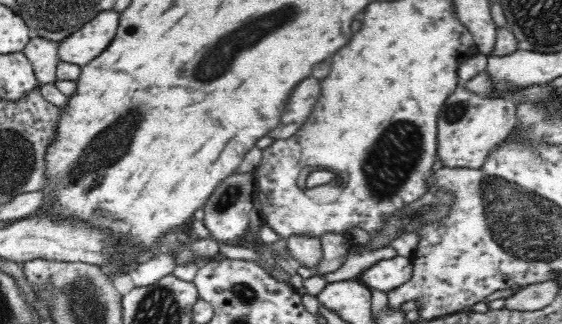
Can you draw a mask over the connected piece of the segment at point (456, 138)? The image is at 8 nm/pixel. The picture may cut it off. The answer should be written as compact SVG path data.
M460 84L443 105L437 124L437 159L446 169L480 169L492 151L516 126L516 104L510 99L490 100L470 93Z

